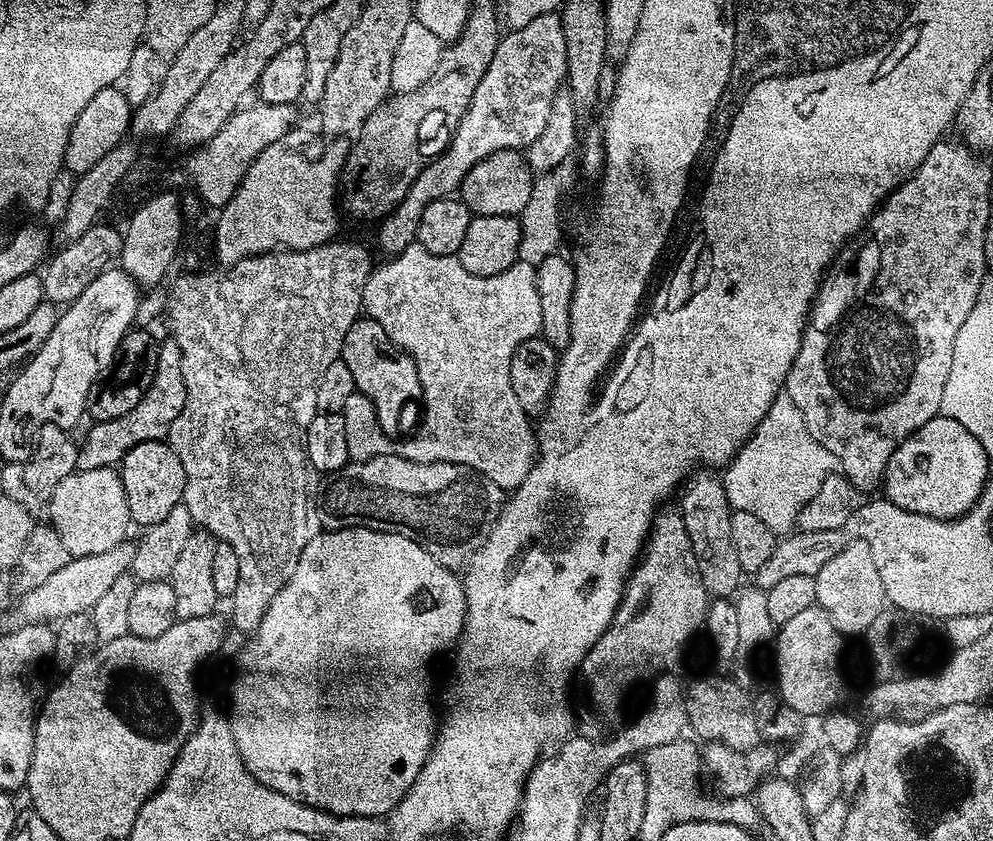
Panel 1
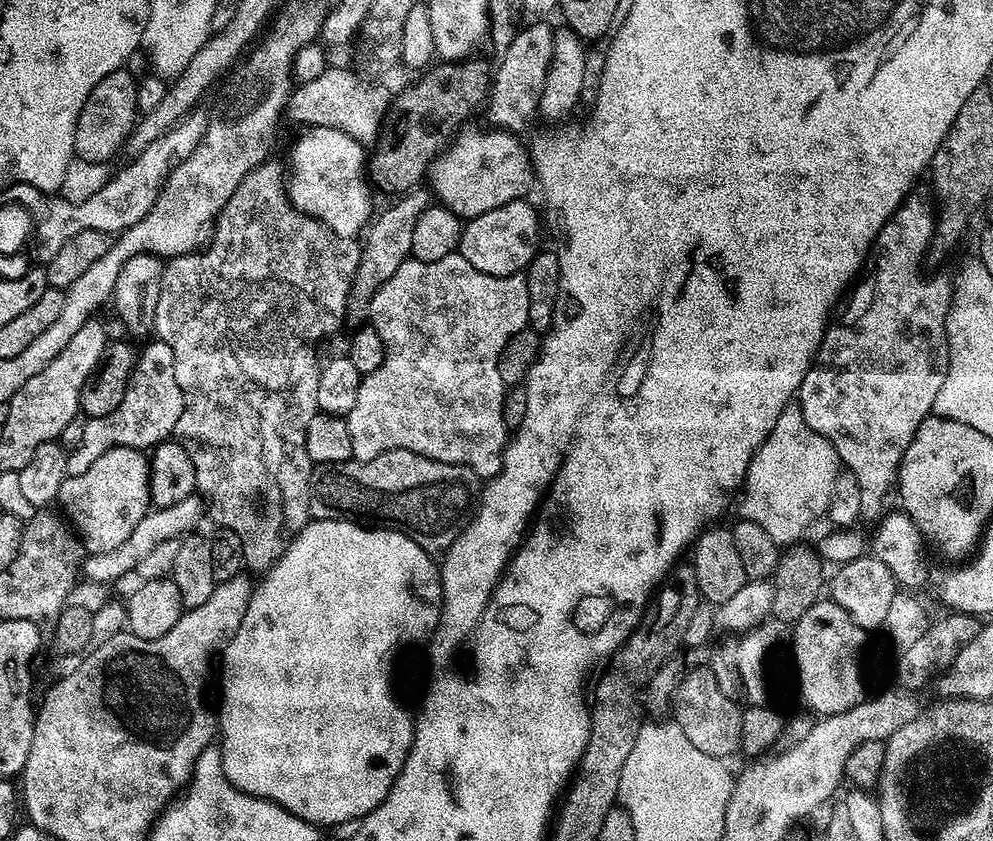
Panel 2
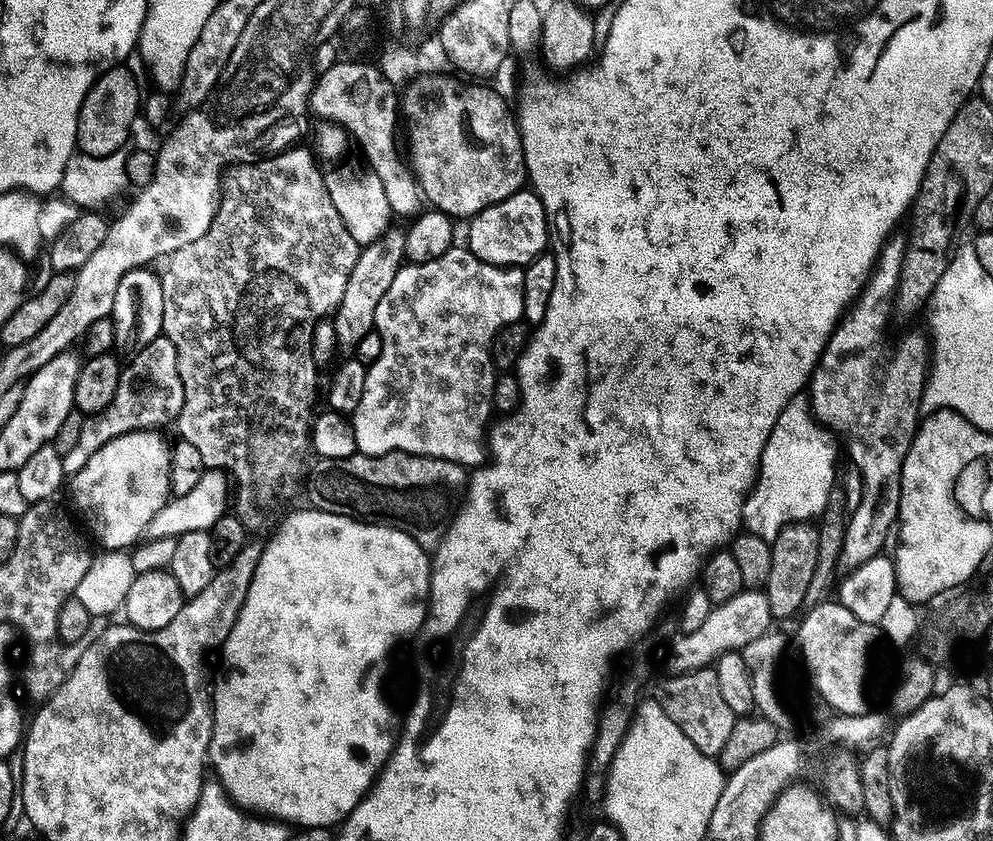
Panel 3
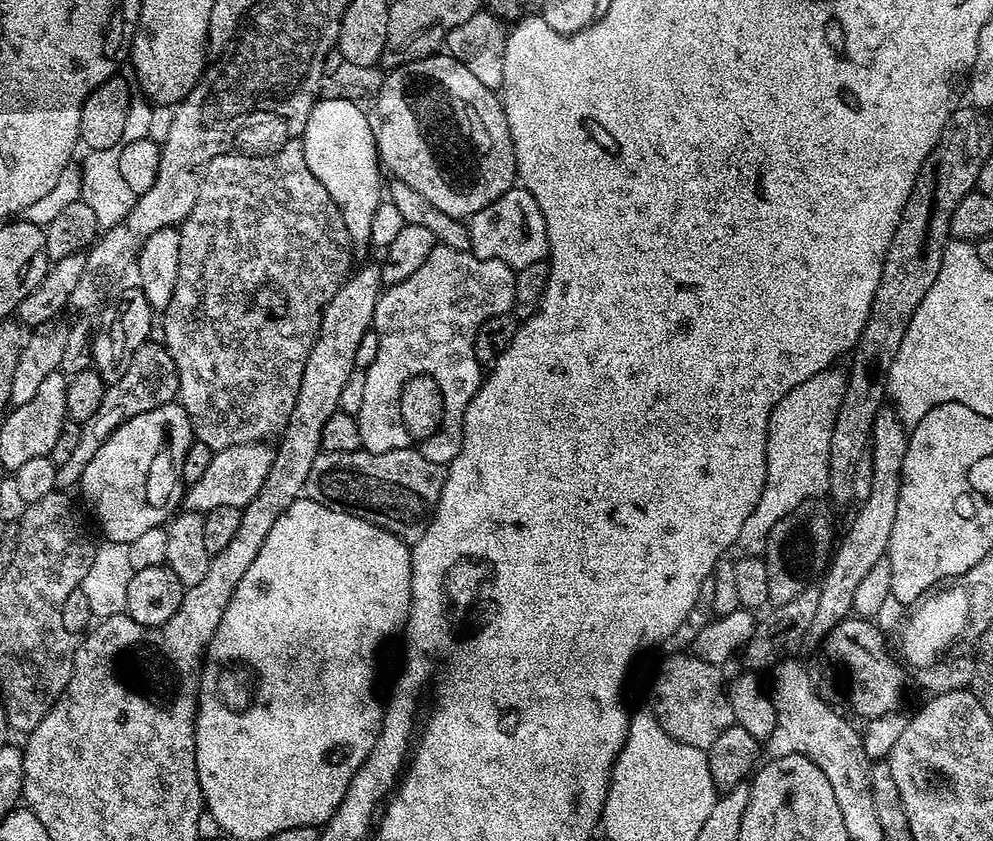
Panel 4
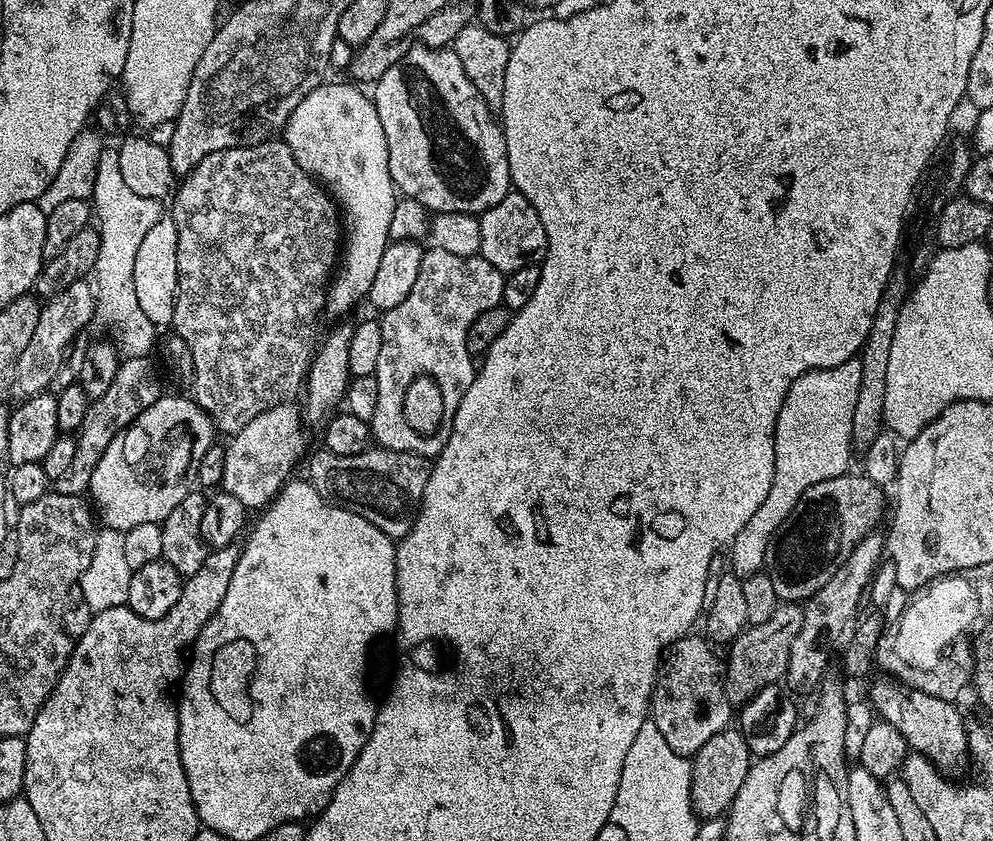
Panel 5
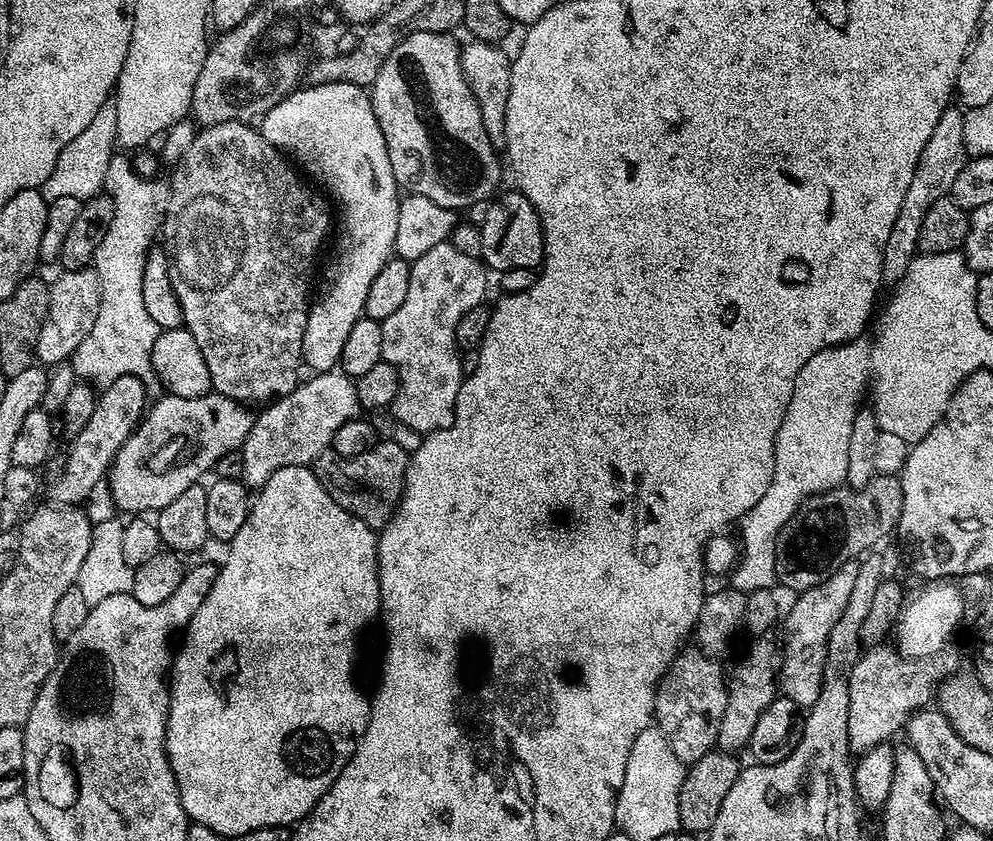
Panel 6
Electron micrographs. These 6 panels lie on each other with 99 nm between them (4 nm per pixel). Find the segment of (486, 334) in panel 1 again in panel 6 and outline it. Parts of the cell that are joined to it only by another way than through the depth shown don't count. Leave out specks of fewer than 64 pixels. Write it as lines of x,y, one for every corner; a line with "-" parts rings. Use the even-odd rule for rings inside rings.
450,242
430,246
426,254
411,261
410,287
406,298
390,318
380,321
382,326
382,354
387,364
393,364
400,375
400,393
393,398
390,412
396,415
400,424
405,424
412,432
427,434
448,428
454,418
454,406
458,398
460,383
464,381
466,368
460,365
462,351
456,344
455,330
458,322
468,310
484,304
484,295
488,292
490,272
477,257
462,254

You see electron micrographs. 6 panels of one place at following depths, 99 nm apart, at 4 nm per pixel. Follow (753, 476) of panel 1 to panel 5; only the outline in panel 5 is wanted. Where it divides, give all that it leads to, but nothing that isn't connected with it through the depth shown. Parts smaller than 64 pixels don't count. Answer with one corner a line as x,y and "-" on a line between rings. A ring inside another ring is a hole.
853,358
842,366
814,368
790,386
776,419
774,434
774,482
762,506
754,510
750,522
738,530
730,545
731,571
743,578
761,571
766,546
777,526
792,512
798,498
814,482
843,476
849,471
848,452
852,448
852,415
856,391
860,388
860,361

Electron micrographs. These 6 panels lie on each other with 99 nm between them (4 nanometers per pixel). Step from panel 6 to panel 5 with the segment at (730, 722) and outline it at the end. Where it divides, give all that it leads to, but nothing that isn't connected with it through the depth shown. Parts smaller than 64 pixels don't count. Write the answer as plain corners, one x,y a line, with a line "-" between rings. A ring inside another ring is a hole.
781,602
776,605
774,614
766,618
766,622
753,624
740,633
740,637
733,640
727,649
726,667
724,670
724,689
728,691
728,701
733,706
743,706
752,696
758,694
760,690
768,685
775,685
787,673
788,663
790,662
790,646
802,628
804,621
804,609
796,602

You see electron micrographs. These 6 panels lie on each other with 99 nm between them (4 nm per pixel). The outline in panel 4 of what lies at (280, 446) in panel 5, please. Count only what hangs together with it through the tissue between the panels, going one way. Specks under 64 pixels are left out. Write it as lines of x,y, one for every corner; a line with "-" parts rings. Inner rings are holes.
267,443
239,444
230,446
221,452
213,452
212,461
206,469
206,474
199,478
196,484
187,485
182,497
182,504
187,511
206,513
218,506
234,506
243,510
262,490
262,484
270,474
270,466
274,455
273,449

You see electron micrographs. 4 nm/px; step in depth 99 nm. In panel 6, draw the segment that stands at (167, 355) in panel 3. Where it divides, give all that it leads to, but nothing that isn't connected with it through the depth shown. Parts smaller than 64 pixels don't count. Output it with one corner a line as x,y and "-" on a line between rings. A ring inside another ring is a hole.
119,376
113,384
107,385
99,393
94,415
77,436
71,437
68,456
63,457
64,469
60,477
51,485
51,499
58,504
83,505
90,498
94,486
107,477
112,459
136,430
145,411
145,381
139,376

